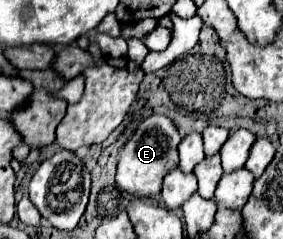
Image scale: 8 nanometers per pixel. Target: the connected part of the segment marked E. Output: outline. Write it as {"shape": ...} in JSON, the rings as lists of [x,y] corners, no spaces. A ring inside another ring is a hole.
{"shape":[[[156,114],[140,122],[132,138],[126,142],[124,150],[120,152],[116,182],[124,192],[130,192],[138,198],[144,196],[156,196],[160,194],[160,186],[164,176],[178,166],[178,144],[182,142],[182,136],[178,134],[174,122],[168,116]]]}

